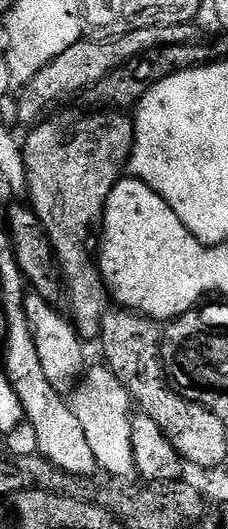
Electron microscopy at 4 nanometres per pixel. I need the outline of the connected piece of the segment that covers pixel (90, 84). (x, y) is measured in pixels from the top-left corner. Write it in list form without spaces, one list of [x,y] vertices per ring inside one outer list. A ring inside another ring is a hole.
[[[188,24],[186,26],[150,26],[134,30],[128,34],[122,34],[120,38],[110,40],[95,40],[99,42],[87,42],[80,40],[73,44],[73,48],[65,48],[61,56],[57,56],[45,68],[41,68],[29,80],[27,85],[22,87],[18,95],[19,103],[18,121],[31,122],[35,124],[44,117],[47,106],[54,102],[63,102],[66,98],[71,98],[74,94],[79,94],[82,90],[90,91],[101,79],[109,76],[111,70],[115,70],[122,62],[128,62],[133,56],[141,56],[158,46],[168,46],[169,44],[185,44],[186,42],[195,44],[200,41],[198,25]]]

